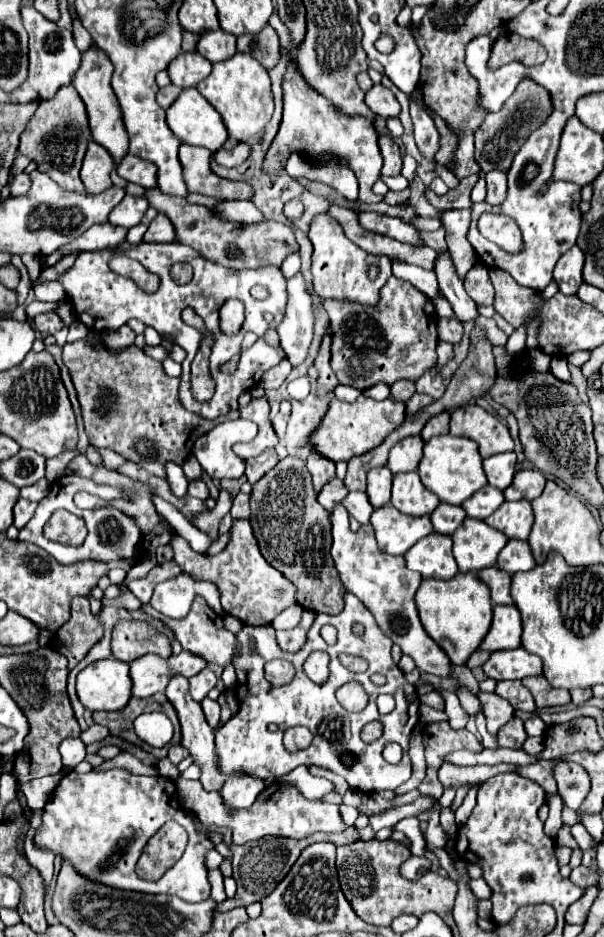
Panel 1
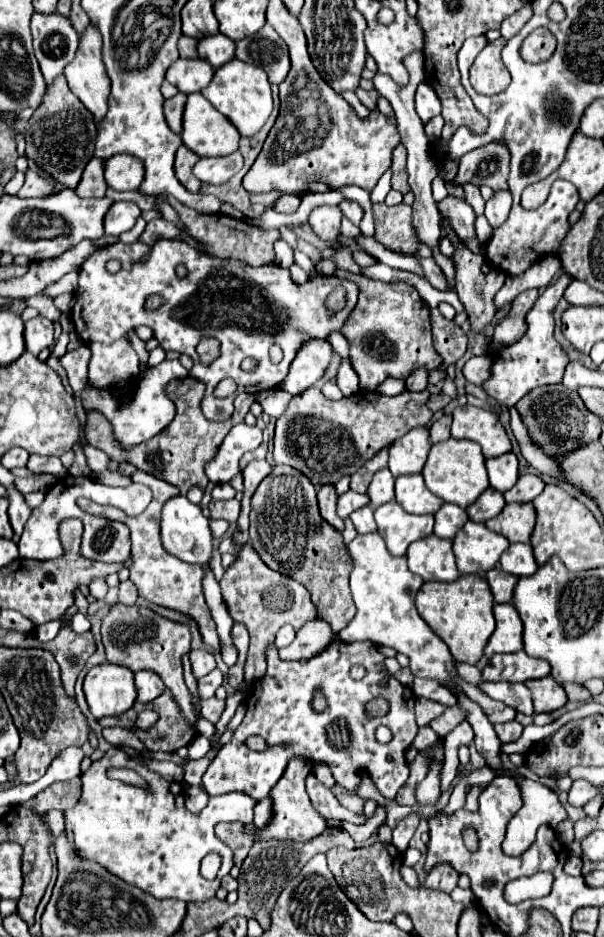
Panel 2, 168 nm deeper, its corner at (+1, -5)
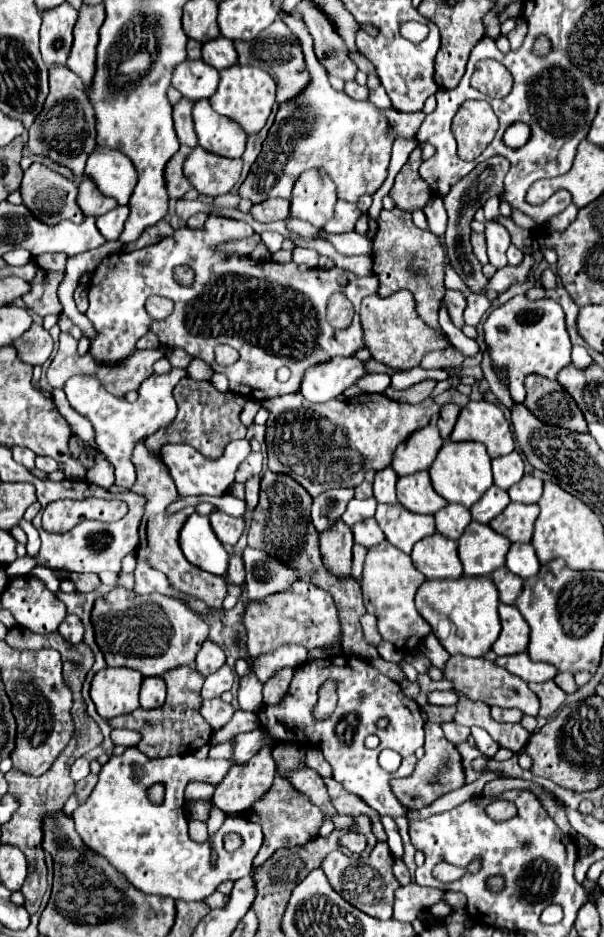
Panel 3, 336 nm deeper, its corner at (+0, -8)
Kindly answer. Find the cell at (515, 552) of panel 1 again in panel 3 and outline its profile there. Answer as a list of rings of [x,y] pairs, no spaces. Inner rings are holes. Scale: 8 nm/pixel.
[[[512,544],[508,558],[506,558],[508,570],[518,574],[538,574],[540,562],[536,558],[536,552],[532,544]]]

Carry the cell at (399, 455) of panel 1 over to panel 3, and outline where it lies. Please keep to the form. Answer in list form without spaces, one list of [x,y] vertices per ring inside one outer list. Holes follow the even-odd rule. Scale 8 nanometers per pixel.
[[[428,424],[420,430],[416,430],[408,440],[404,440],[392,460],[392,468],[398,476],[414,474],[420,470],[428,470],[440,452],[444,440],[440,438],[440,432],[434,424]]]

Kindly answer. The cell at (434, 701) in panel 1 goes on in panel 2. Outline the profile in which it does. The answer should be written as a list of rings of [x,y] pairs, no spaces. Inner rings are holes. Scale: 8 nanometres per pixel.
[[[419,697],[415,701],[415,713],[417,713],[417,725],[419,727],[421,725],[427,725],[431,719],[439,717],[443,711],[445,711],[445,707],[441,703],[437,703],[437,701],[423,699],[423,697]]]

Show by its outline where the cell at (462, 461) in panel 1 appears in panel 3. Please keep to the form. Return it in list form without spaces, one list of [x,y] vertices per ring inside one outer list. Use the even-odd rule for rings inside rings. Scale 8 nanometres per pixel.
[[[446,440],[438,452],[434,464],[430,466],[430,478],[434,490],[448,502],[458,502],[470,508],[476,504],[482,494],[492,486],[492,470],[488,462],[488,452],[480,442],[452,442]]]

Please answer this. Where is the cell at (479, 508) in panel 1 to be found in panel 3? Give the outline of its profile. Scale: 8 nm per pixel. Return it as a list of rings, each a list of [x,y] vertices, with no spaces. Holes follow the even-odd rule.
[[[488,488],[484,492],[484,496],[470,508],[472,512],[472,520],[480,522],[480,524],[488,524],[492,518],[496,518],[506,506],[510,504],[510,496],[506,490],[502,488]]]

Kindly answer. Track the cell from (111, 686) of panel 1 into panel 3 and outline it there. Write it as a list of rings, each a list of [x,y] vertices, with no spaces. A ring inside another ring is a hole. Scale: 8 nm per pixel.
[[[104,668],[92,680],[92,700],[102,718],[130,714],[140,708],[138,692],[142,674],[132,668]]]

